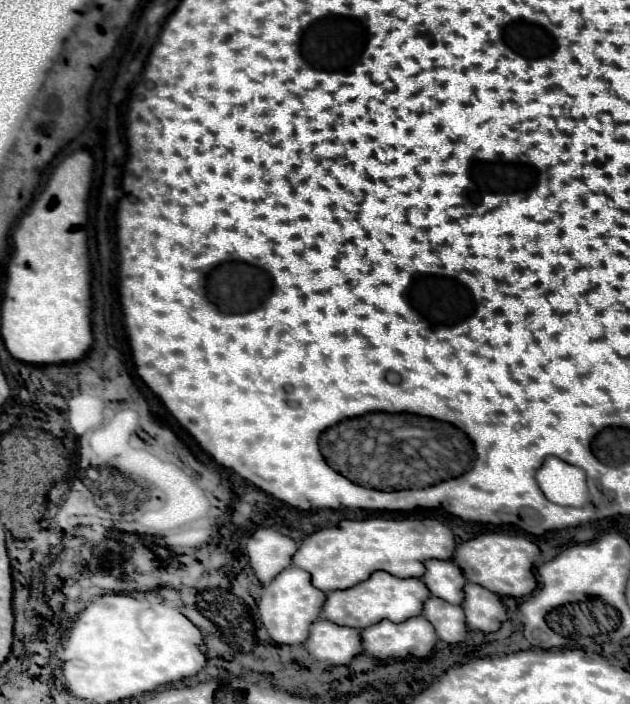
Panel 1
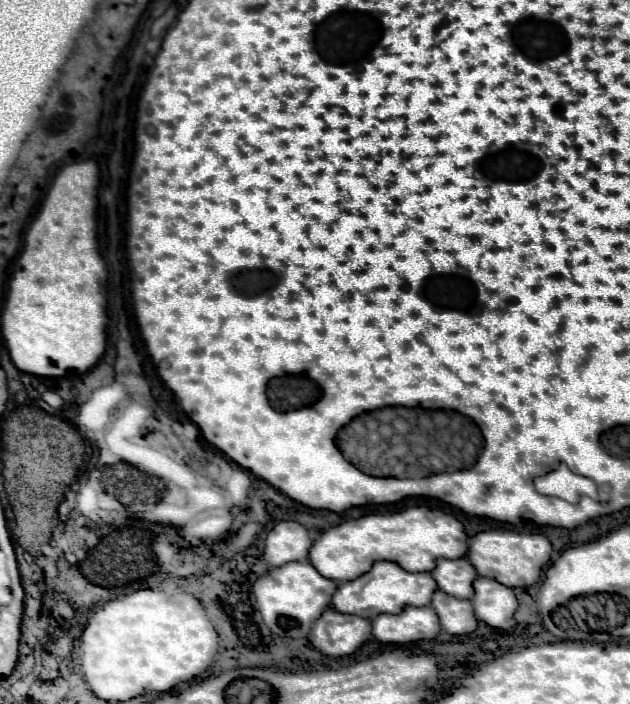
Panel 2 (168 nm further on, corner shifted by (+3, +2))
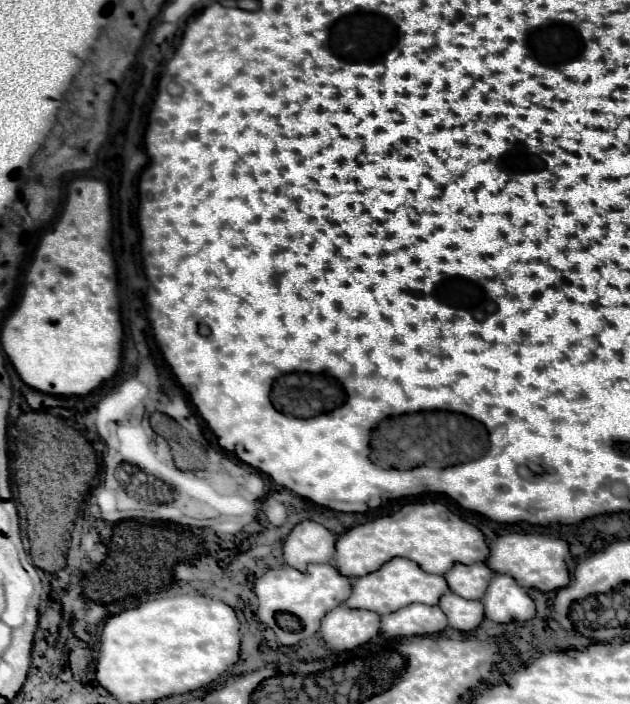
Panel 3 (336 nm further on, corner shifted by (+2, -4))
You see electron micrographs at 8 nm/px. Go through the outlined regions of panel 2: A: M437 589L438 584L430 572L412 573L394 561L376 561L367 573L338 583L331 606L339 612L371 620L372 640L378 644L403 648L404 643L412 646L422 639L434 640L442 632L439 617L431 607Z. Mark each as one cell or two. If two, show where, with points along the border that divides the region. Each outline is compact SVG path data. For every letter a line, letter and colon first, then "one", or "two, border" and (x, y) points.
A: two, border (430, 606), (407, 604), (397, 613), (381, 612), (371, 620)

